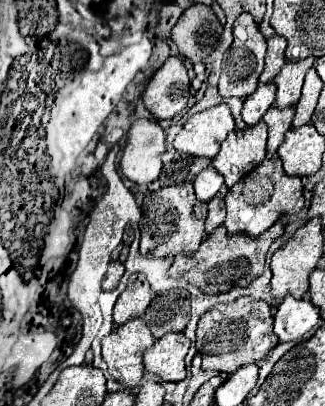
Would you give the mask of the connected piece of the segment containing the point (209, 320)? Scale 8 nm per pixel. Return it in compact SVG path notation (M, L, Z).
M240 297L228 305L216 305L206 311L196 329L196 347L202 353L202 367L206 371L234 373L242 365L264 359L278 345L278 337L272 331L272 311L264 301Z

